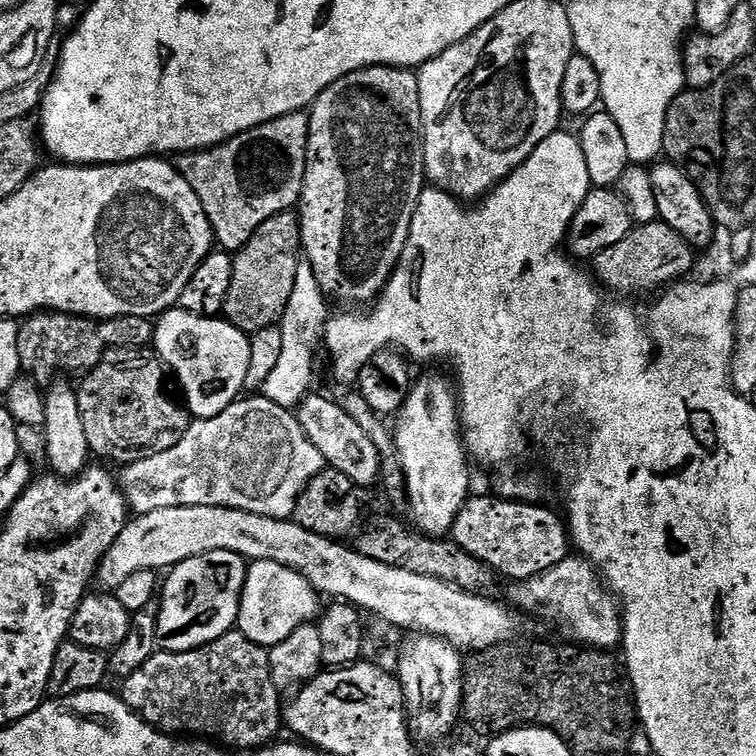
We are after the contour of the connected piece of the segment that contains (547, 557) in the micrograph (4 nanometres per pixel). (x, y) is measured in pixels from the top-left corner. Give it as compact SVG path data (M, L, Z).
M473 495L454 522L450 536L466 554L474 554L493 573L509 576L512 580L527 582L570 555L570 533L567 523L556 512L539 508L536 502L505 500L499 495Z

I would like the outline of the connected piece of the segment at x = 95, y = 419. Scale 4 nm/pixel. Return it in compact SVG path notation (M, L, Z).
M151 347L111 348L104 363L92 369L78 384L76 397L82 406L88 451L93 457L113 460L116 466L154 458L162 450L178 446L193 417L187 407L175 404L164 389L166 365Z

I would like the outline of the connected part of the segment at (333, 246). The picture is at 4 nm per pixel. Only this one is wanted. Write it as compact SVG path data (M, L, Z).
M363 68L354 74L344 76L317 98L310 108L310 134L308 135L308 161L306 162L306 178L304 189L300 195L298 215L300 217L300 243L306 262L311 265L318 278L318 286L325 297L341 300L344 306L364 306L375 301L387 287L400 259L404 253L406 242L410 238L410 226L420 201L420 195L426 187L424 170L424 123L422 122L422 102L418 90L418 75L406 68Z

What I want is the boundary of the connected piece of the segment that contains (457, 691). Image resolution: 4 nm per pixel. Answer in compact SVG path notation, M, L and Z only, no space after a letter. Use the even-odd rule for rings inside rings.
M412 634L400 645L398 679L404 691L404 707L410 717L410 731L421 745L444 740L462 720L464 710L465 657L461 649L440 636Z

